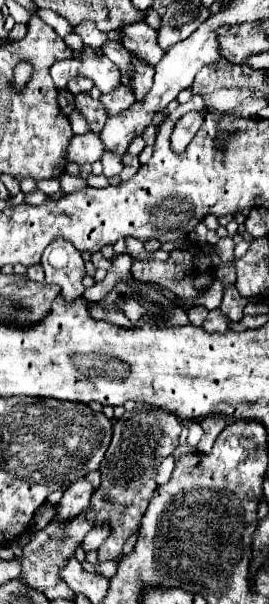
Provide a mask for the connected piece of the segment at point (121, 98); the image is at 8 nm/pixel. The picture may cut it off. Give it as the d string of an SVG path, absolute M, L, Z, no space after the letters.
M118 84L112 92L102 94L102 96L100 96L100 102L106 106L108 116L112 116L112 114L116 114L116 112L126 110L130 104L136 102L136 98L134 98L134 92L132 92L126 84Z

